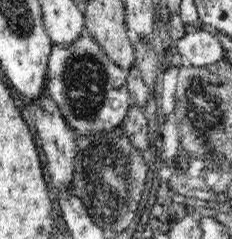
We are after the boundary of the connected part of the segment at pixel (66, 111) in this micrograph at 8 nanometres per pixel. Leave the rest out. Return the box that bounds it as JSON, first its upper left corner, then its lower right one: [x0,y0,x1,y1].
[46,30,131,135]

